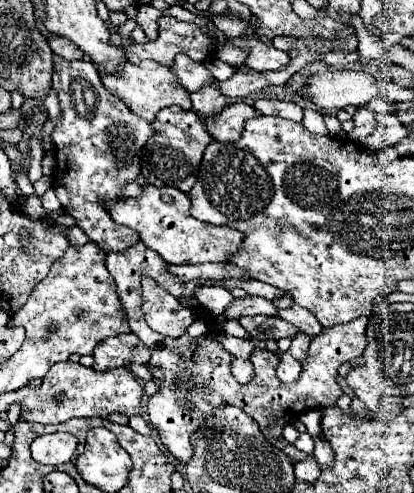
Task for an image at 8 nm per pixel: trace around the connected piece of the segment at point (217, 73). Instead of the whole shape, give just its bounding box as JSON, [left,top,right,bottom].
[205,58,235,82]

